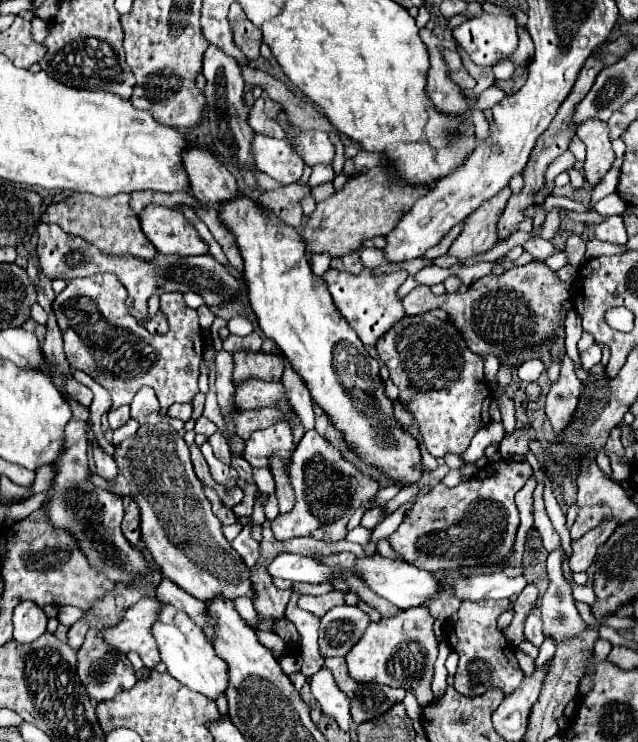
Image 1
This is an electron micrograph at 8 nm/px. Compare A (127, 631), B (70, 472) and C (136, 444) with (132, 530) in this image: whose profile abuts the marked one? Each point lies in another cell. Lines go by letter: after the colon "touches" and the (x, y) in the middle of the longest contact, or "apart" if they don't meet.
A: apart
B: touches (121, 522)
C: touches (139, 513)

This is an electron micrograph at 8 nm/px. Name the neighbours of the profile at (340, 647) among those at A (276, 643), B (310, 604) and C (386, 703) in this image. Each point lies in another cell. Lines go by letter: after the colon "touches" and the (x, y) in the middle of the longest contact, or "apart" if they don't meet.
A: apart
B: touches (331, 608)
C: touches (334, 656)

